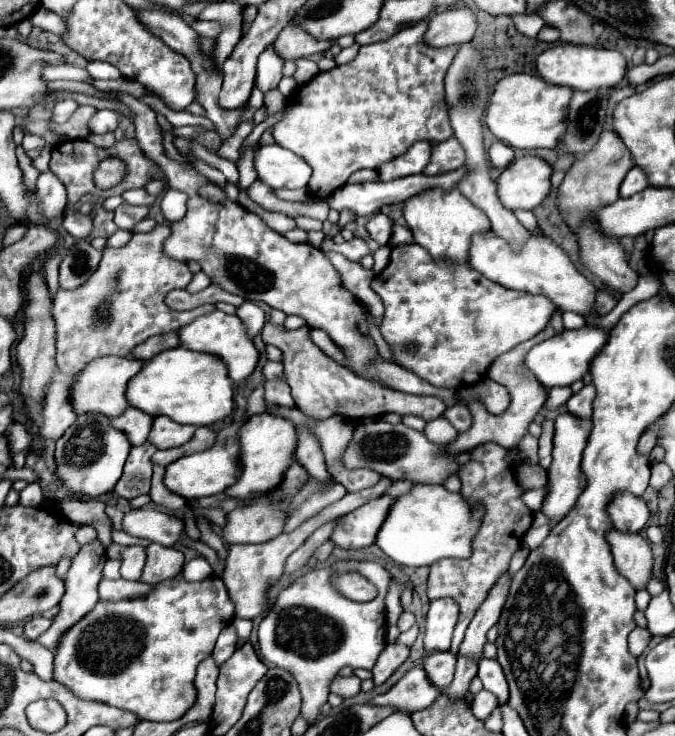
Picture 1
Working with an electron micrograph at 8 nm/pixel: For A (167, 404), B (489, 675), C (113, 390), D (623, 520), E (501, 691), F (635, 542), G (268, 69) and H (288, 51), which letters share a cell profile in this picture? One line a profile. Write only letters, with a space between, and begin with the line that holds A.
A
B E
C
D
F
G
H

